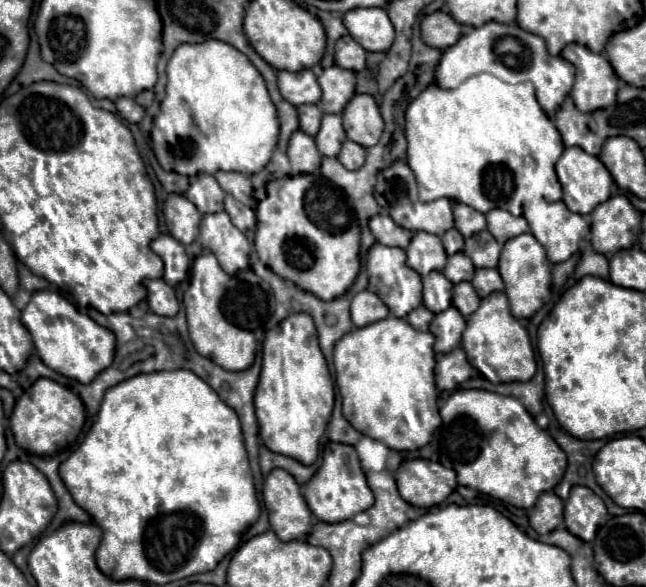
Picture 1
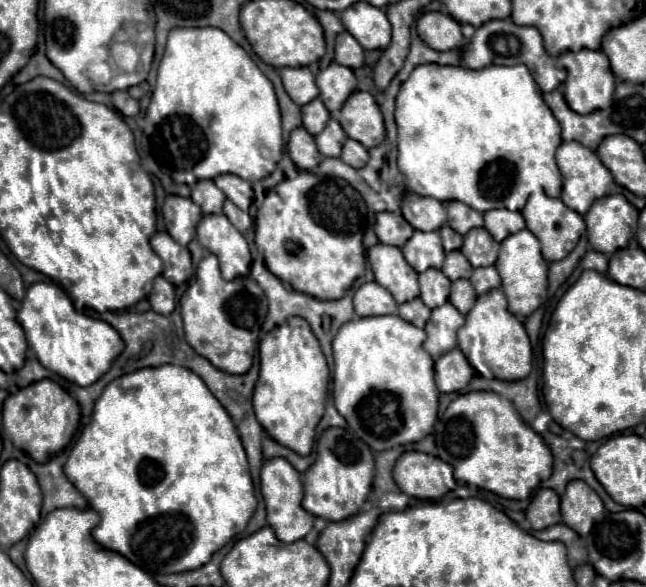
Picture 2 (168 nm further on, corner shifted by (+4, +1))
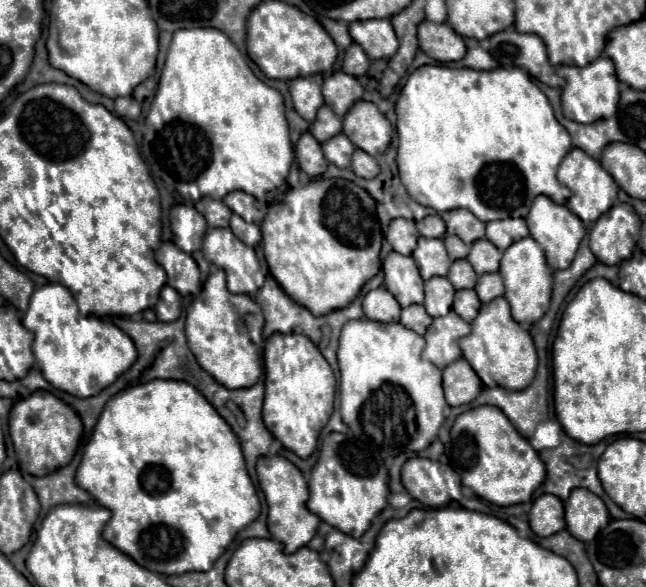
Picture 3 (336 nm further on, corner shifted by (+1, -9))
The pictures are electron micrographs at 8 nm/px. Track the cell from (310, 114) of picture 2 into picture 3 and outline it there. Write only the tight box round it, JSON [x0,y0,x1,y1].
[310,106,342,142]

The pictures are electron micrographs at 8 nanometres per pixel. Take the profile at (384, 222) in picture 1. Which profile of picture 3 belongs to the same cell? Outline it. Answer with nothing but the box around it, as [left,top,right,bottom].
[386,218,418,254]

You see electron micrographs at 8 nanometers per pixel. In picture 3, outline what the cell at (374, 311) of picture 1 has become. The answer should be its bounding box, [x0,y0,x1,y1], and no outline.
[362,286,402,322]

